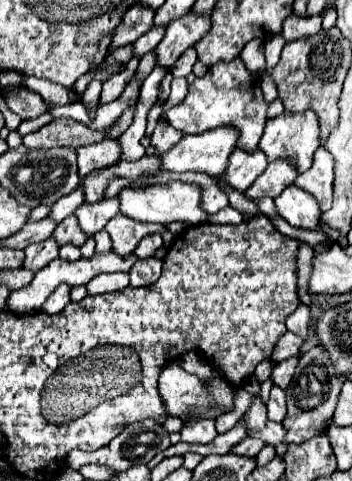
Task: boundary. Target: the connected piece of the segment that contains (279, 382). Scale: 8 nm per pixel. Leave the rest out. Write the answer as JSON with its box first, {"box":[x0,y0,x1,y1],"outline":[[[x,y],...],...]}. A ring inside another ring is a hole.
{"box":[270,358,298,388],"outline":[[[290,358],[290,360],[282,362],[282,364],[274,364],[272,376],[270,376],[272,382],[276,386],[280,386],[280,388],[286,388],[290,384],[290,380],[292,380],[292,374],[294,374],[296,364],[298,364],[298,358]]]}

